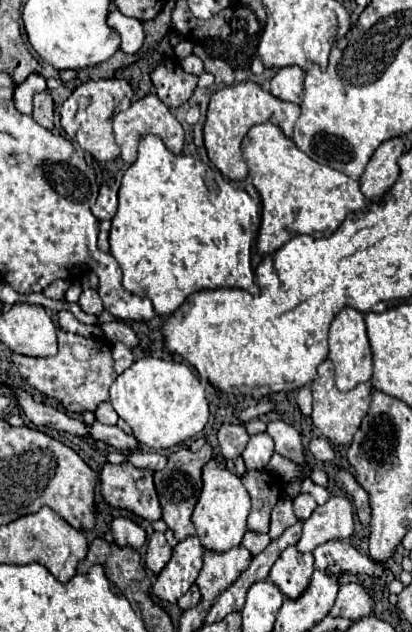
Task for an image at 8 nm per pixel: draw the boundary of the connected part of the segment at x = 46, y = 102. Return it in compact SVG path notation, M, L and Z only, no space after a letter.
M41 92L33 100L33 118L39 122L43 128L53 130L53 98L49 92Z

